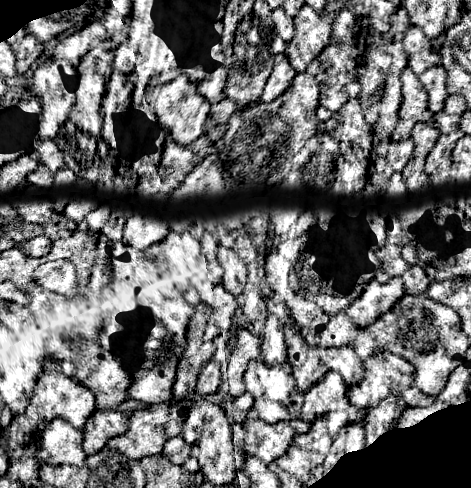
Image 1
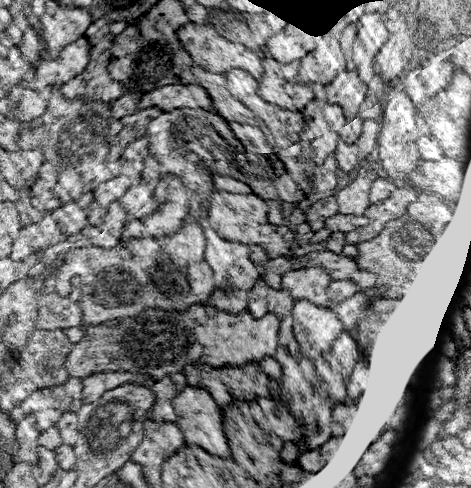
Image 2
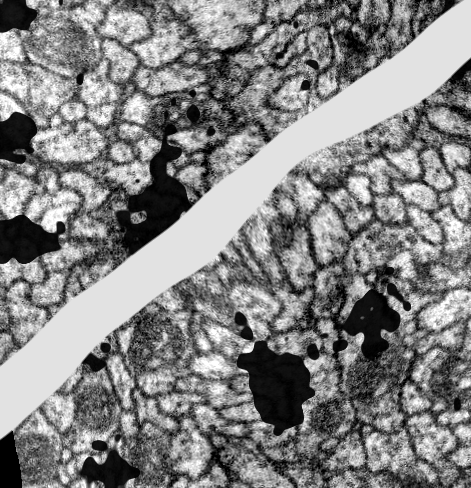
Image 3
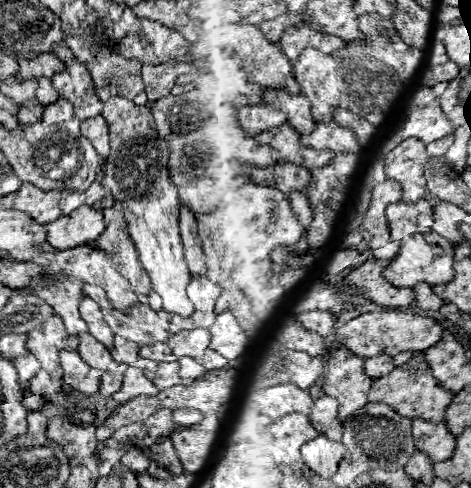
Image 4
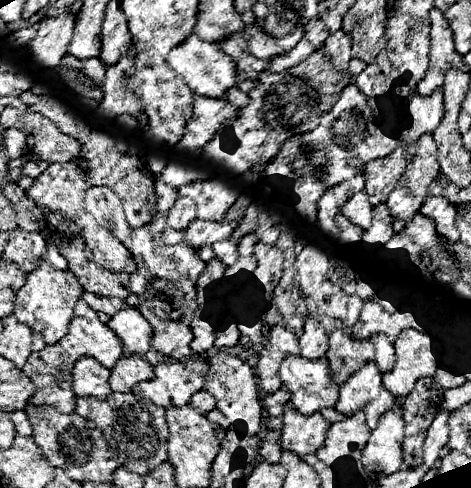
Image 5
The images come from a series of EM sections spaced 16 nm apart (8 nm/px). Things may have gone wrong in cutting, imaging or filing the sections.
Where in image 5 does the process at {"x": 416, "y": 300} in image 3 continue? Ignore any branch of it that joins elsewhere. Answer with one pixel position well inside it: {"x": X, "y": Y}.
{"x": 209, "y": 116}

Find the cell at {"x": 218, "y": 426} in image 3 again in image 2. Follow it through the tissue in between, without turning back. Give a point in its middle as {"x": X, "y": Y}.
{"x": 105, "y": 193}

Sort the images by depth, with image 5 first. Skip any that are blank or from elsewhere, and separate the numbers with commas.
5, 2, 4, 1, 3

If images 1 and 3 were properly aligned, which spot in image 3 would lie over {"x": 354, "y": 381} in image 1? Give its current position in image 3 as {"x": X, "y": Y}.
{"x": 31, "y": 292}

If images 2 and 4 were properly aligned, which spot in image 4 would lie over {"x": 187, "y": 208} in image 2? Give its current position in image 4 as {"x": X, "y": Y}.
{"x": 252, "y": 164}

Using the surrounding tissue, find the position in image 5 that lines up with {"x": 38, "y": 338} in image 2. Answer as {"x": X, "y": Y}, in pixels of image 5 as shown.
{"x": 379, "y": 41}

